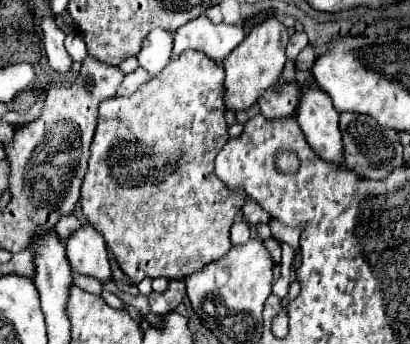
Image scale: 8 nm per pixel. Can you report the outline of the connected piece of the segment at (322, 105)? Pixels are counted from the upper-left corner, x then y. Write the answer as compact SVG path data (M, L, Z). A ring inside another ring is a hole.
M309 85L301 95L295 119L317 157L337 167L345 167L339 111L333 107L327 93L323 93L317 85Z

